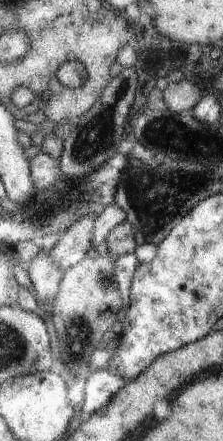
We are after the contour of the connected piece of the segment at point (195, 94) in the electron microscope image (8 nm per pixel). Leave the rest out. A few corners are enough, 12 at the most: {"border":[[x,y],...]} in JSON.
{"border":[[191,80],[169,83],[162,90],[165,107],[185,113],[204,92]]}

